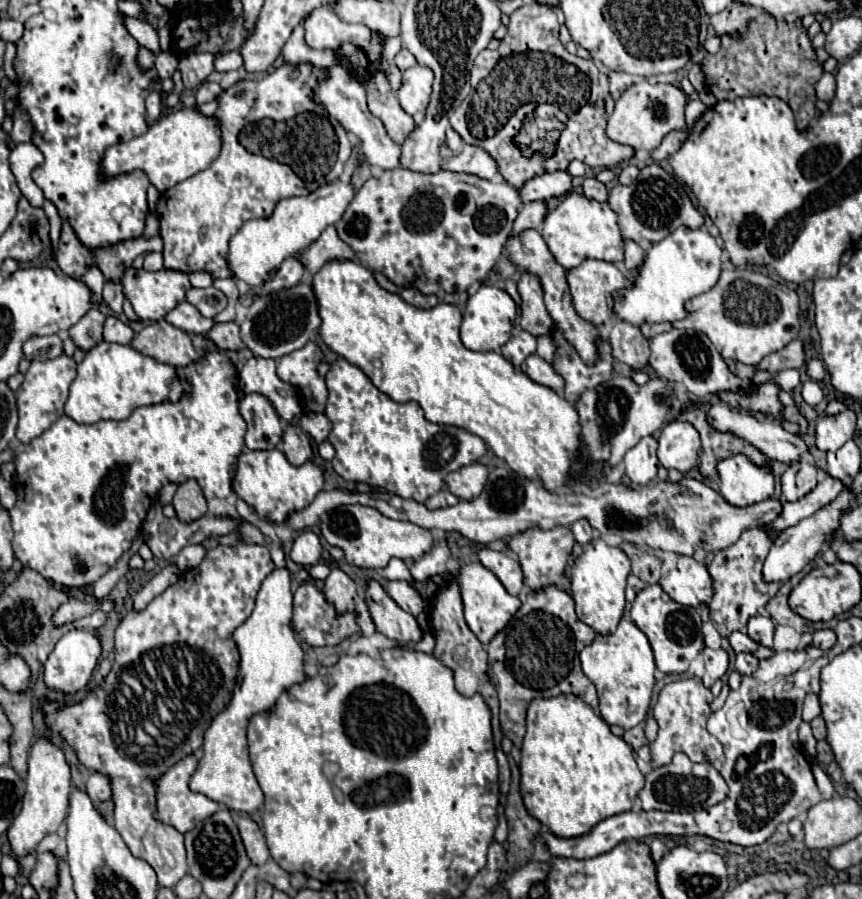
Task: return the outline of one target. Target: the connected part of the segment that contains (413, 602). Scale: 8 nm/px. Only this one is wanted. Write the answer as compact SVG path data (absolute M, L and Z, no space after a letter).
M395 580L387 584L387 594L409 614L419 616L419 612L423 610L423 600L419 596L419 592L405 580Z

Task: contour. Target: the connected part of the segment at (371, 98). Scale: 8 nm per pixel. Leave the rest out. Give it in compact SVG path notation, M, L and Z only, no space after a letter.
M375 72L367 78L367 106L369 112L385 124L391 140L403 144L403 138L407 138L407 130L411 130L415 122L399 106L399 100L395 98L395 92L391 90L383 72Z

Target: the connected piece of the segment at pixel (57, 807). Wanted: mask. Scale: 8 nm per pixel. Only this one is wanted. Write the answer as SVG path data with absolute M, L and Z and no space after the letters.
M35 738L29 750L29 772L27 772L27 792L23 798L23 808L15 822L11 824L7 836L13 848L13 856L27 856L37 848L37 844L51 832L57 832L67 816L67 798L71 794L71 776L65 762L63 750L47 738Z

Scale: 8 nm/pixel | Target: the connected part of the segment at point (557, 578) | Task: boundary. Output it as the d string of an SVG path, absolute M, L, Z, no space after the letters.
M555 528L555 530L525 530L523 534L517 534L515 538L509 540L509 548L517 554L519 564L523 568L523 576L525 576L525 584L531 590L539 590L539 586L547 586L547 582L555 582L557 586L563 586L563 590L567 590L569 582L563 576L567 558L573 550L573 534L569 528Z

